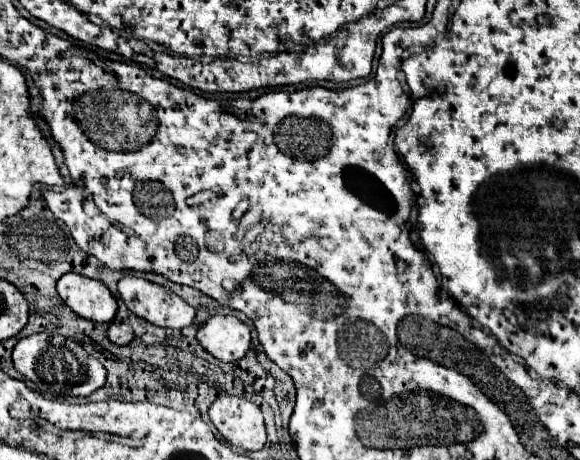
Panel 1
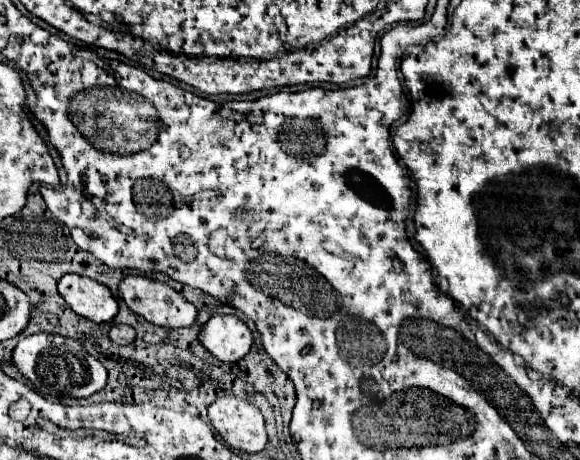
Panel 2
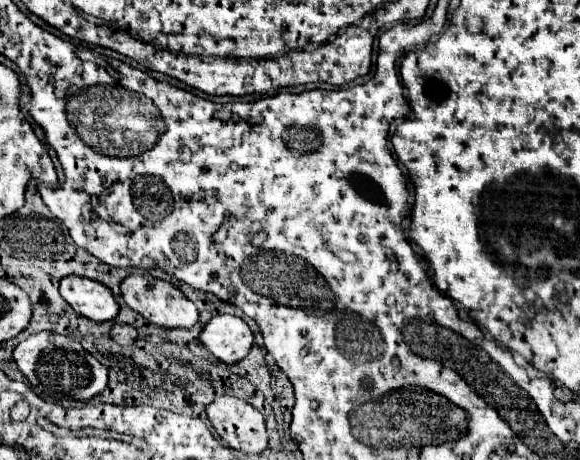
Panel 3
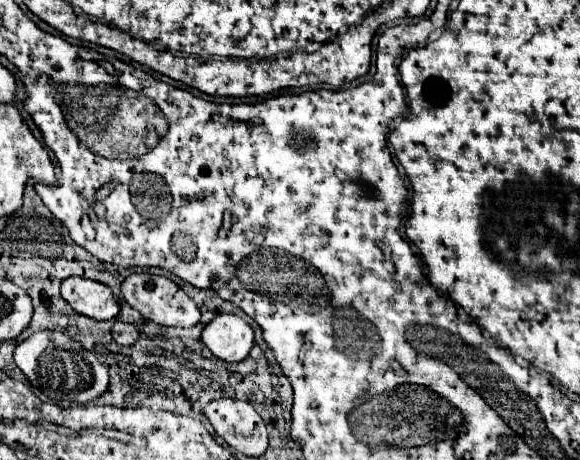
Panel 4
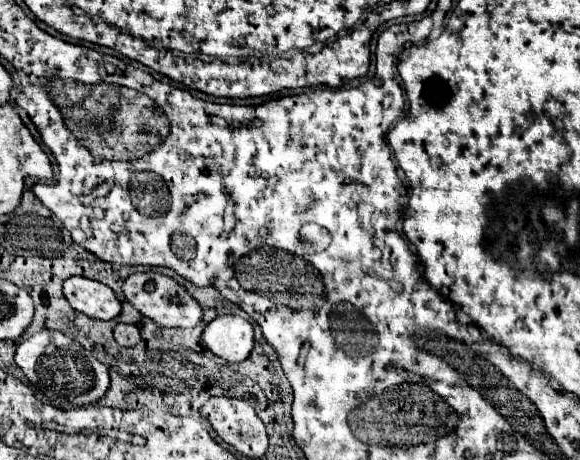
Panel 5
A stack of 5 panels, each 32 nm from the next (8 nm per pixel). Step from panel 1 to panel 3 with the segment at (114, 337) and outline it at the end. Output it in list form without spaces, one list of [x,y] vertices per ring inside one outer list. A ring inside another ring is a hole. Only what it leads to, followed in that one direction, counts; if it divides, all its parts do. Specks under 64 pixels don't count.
[[[114,324],[112,330],[110,330],[110,336],[112,336],[114,342],[126,346],[126,344],[134,342],[138,334],[136,334],[136,328],[132,328],[132,326],[128,326],[128,324]]]

